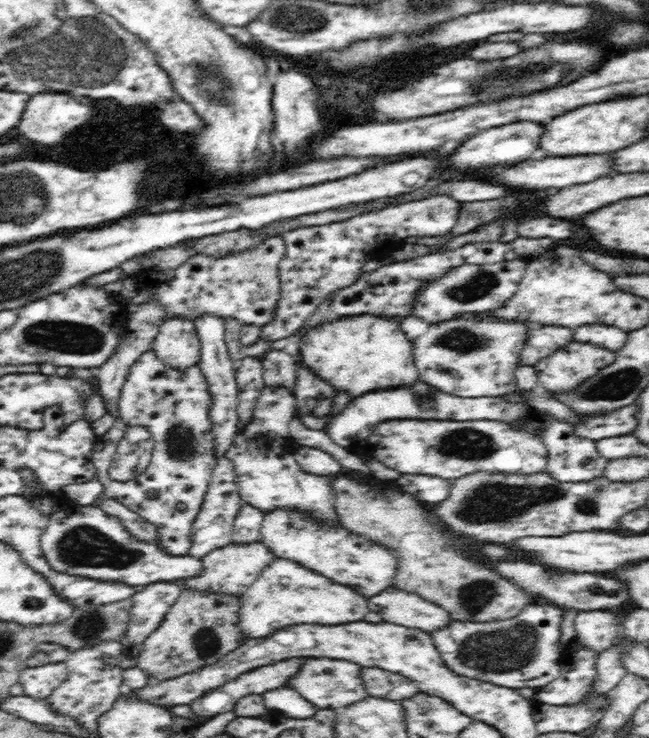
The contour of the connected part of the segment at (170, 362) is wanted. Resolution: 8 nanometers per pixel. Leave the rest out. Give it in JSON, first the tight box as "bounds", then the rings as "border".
{"bounds":[151,316,199,370],"border":[[[182,316],[169,318],[161,324],[151,350],[169,368],[184,370],[199,364],[195,325]]]}

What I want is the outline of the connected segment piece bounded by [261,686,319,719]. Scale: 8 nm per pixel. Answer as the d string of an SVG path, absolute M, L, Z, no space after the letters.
M288 686L276 688L261 695L266 708L274 708L284 712L288 718L310 718L319 709L306 698L300 696L297 691Z

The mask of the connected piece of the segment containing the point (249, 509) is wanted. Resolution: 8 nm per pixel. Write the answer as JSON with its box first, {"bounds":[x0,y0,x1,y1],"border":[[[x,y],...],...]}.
{"bounds":[231,504,265,544],"border":[[[243,504],[233,524],[231,544],[248,544],[261,540],[260,530],[265,513],[249,504]]]}

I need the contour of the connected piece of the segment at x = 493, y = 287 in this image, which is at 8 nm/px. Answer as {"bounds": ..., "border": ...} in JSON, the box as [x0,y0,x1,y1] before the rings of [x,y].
{"bounds":[412,259,528,324],"border":[[[514,259],[511,261],[490,262],[490,264],[460,264],[450,268],[444,278],[434,284],[426,284],[422,292],[416,294],[416,302],[412,308],[412,316],[418,316],[430,324],[452,320],[456,314],[460,316],[482,314],[502,308],[518,290],[518,282],[524,276],[528,260]]]}

